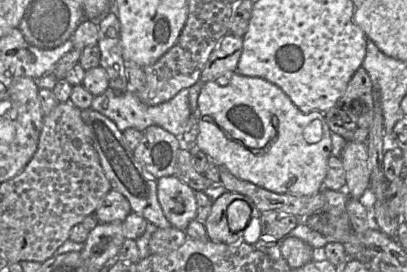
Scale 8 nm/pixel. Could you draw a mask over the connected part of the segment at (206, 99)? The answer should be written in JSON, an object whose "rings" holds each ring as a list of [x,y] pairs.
{"rings":[[[224,73],[214,81],[203,84],[198,97],[198,135],[196,138],[197,146],[208,156],[210,156],[217,164],[224,165],[236,177],[250,181],[267,190],[292,195],[314,195],[321,192],[323,182],[327,174],[327,162],[331,155],[331,130],[327,126],[324,114],[319,111],[310,113],[301,112],[283,92],[281,88],[275,84],[262,79],[260,77],[249,77],[233,73]]]}

